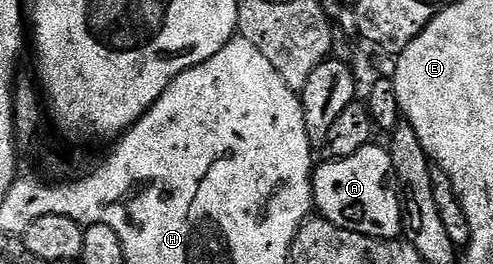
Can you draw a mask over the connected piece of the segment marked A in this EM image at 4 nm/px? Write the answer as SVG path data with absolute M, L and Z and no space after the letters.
M370 142L347 158L322 163L322 168L318 167L311 176L316 215L357 238L377 238L381 236L380 232L387 231L389 215L393 212L393 192L389 189L390 153L386 152L377 142Z

